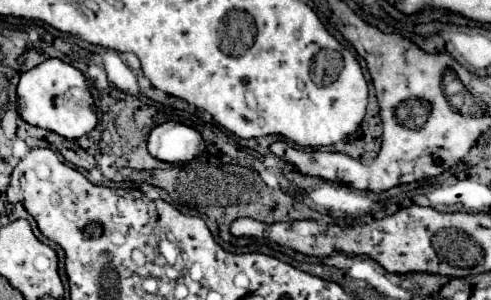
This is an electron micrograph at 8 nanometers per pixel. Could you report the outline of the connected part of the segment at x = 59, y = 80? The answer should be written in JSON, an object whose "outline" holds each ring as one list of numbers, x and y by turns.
{"outline":[[49,58,39,66,21,74,17,86,17,108,19,108,19,116,27,124,43,130,51,130,69,140,85,136,97,124,93,96,87,88,85,76,77,68,57,58]]}

